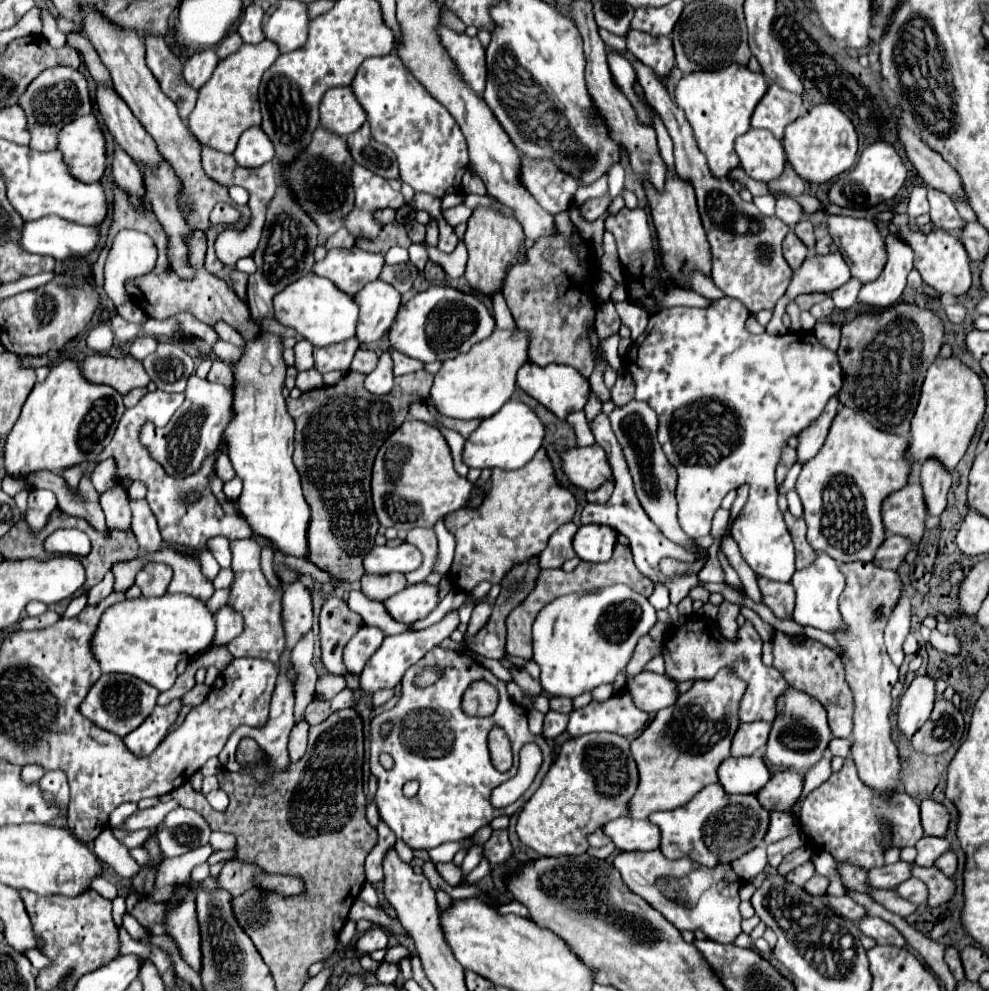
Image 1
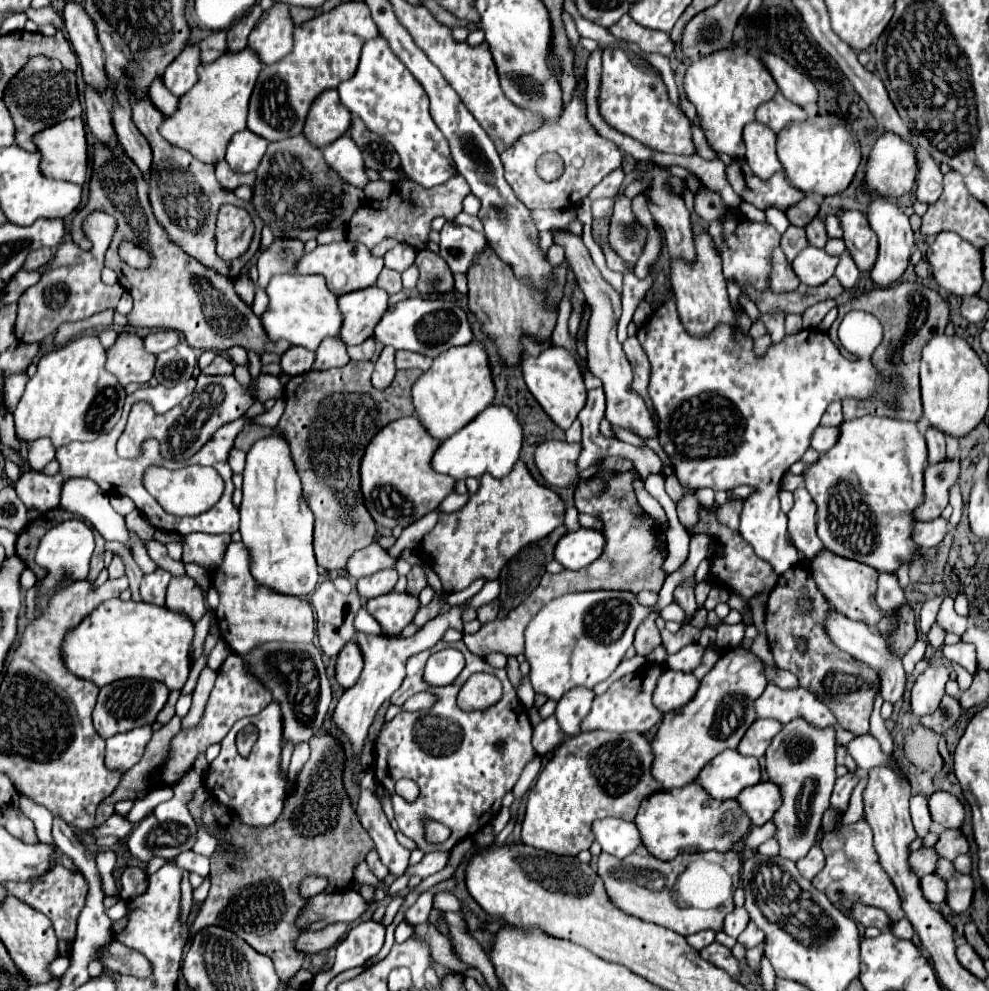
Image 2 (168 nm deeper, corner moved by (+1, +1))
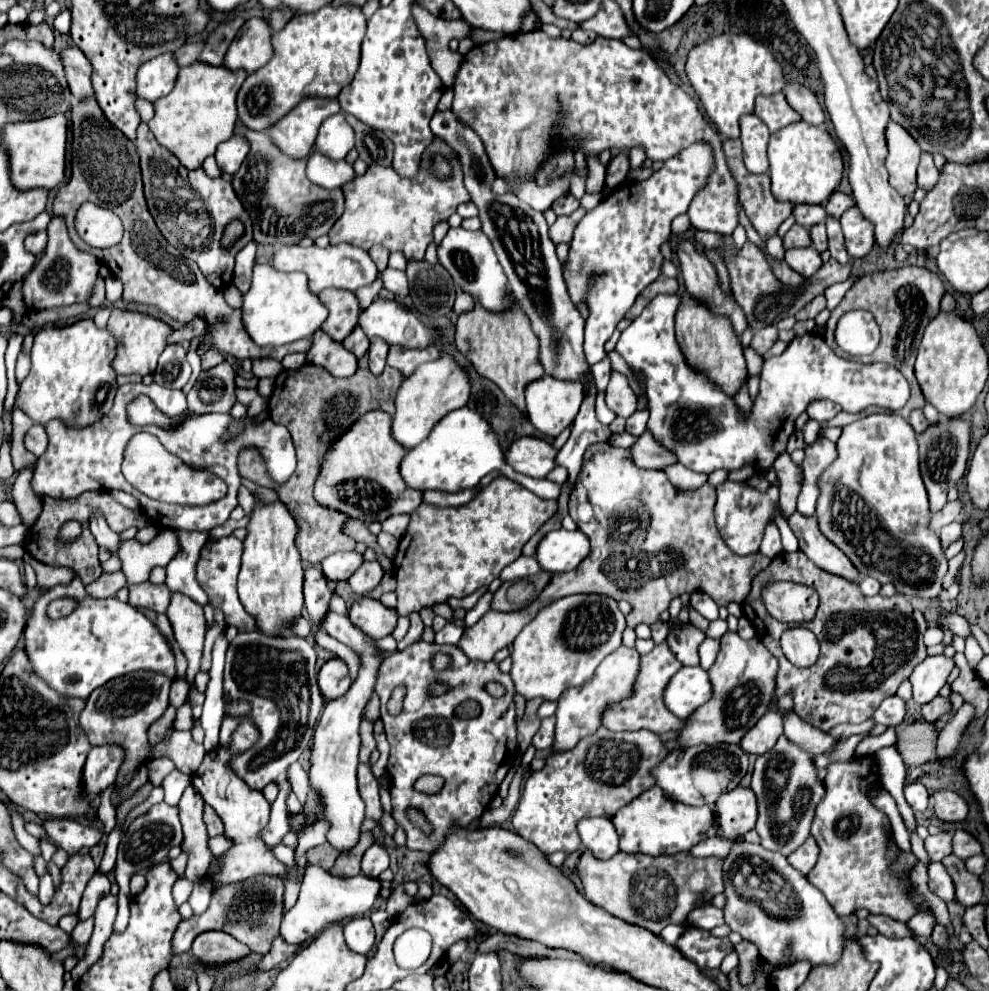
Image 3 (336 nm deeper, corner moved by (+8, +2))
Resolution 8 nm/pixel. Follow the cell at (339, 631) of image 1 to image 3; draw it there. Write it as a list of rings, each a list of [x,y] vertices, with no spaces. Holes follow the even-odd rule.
[[[305,566],[305,582],[303,582],[303,594],[305,594],[305,608],[315,624],[323,620],[323,616],[329,610],[329,600],[333,596],[333,590],[327,586],[327,580],[323,572],[315,566]]]

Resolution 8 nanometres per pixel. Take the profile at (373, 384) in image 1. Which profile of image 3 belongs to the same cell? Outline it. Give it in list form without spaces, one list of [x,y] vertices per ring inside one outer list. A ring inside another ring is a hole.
[[[373,338],[371,340],[371,346],[369,346],[369,370],[377,376],[383,372],[385,368],[385,360],[387,360],[387,342],[383,342],[381,338]]]

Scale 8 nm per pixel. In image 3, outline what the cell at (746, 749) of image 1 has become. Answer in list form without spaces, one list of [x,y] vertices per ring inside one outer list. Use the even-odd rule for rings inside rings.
[[[767,712],[741,740],[741,748],[747,754],[755,754],[761,756],[765,754],[765,750],[771,750],[771,746],[775,746],[775,742],[779,740],[779,736],[783,734],[783,720],[777,712]]]

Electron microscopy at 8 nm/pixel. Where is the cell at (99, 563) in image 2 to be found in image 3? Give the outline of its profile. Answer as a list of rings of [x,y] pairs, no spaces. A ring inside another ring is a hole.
[[[85,492],[83,496],[77,496],[77,498],[69,500],[53,500],[53,498],[43,498],[43,512],[41,516],[35,520],[33,526],[29,526],[29,532],[27,532],[27,538],[25,538],[25,548],[27,552],[37,558],[39,562],[43,564],[51,564],[51,566],[69,566],[75,570],[75,574],[81,578],[81,582],[87,586],[91,584],[93,580],[97,580],[101,574],[103,574],[103,568],[101,568],[101,562],[97,558],[97,542],[93,538],[93,534],[89,532],[89,514],[93,508],[101,508],[107,516],[107,522],[109,526],[117,533],[120,533],[131,526],[135,528],[143,528],[149,524],[149,518],[147,514],[143,514],[143,508],[125,508],[121,506],[119,502],[115,502],[109,492]],[[69,520],[79,520],[79,524],[83,526],[83,532],[81,536],[75,540],[75,542],[59,542],[57,540],[57,534],[61,530],[61,526]]]

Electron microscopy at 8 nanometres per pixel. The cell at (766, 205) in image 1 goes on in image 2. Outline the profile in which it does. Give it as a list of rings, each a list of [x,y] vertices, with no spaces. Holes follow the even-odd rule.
[[[768,207],[766,211],[766,221],[778,231],[778,233],[784,233],[788,229],[788,219],[786,219],[786,213],[784,211],[778,211],[776,207]]]

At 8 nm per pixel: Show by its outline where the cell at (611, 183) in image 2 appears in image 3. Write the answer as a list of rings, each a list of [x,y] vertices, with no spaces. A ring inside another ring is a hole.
[[[617,154],[615,158],[611,158],[609,168],[607,168],[607,176],[605,176],[607,186],[615,188],[615,186],[619,186],[619,182],[625,182],[625,178],[629,174],[629,168],[631,166],[629,166],[627,154]]]

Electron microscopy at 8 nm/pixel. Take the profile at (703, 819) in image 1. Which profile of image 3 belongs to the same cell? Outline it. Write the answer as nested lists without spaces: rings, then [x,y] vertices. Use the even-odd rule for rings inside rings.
[[[653,786],[651,790],[639,794],[635,802],[629,802],[611,818],[617,834],[619,834],[619,850],[627,854],[649,854],[649,856],[661,856],[661,854],[677,854],[687,852],[691,846],[695,846],[699,840],[715,836],[719,830],[717,812],[715,806],[683,806],[681,802],[673,802],[665,798],[663,790]]]

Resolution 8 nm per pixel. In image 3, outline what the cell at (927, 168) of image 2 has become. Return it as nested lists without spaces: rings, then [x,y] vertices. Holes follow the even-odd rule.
[[[923,152],[921,154],[921,164],[919,164],[919,170],[917,170],[917,184],[919,188],[925,188],[925,190],[931,190],[939,180],[939,172],[933,164],[933,156]]]

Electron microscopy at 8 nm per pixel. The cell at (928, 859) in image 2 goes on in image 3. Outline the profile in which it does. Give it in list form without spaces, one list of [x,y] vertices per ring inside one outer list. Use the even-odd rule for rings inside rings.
[[[939,832],[937,836],[929,836],[925,840],[925,850],[927,850],[931,862],[943,860],[945,856],[949,856],[953,852],[951,850],[951,838],[953,838],[953,832]]]

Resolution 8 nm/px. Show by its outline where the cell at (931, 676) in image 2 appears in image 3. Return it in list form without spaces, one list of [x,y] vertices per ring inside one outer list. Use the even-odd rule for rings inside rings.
[[[945,654],[939,656],[927,656],[911,674],[909,682],[913,686],[913,700],[917,704],[931,702],[939,690],[945,686],[951,670],[955,666],[953,658],[947,658]]]

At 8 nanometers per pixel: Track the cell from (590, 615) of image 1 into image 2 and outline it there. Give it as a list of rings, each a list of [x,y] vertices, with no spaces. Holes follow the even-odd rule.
[[[584,591],[584,593],[566,593],[558,599],[546,603],[536,617],[526,627],[526,659],[530,663],[530,681],[536,693],[544,693],[548,699],[558,701],[566,691],[574,687],[588,687],[592,689],[596,683],[608,679],[614,669],[624,659],[626,651],[632,647],[634,633],[638,625],[650,615],[658,613],[660,605],[644,607],[638,603],[636,593],[626,591]]]

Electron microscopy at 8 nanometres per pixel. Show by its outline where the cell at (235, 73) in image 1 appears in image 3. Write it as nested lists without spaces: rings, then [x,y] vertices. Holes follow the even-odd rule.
[[[193,62],[177,74],[175,88],[155,100],[155,116],[149,122],[149,130],[155,140],[179,158],[187,170],[195,170],[203,160],[215,154],[217,146],[233,136],[233,126],[237,120],[235,96],[247,74],[243,70],[227,70],[223,66],[207,66],[203,62]]]

